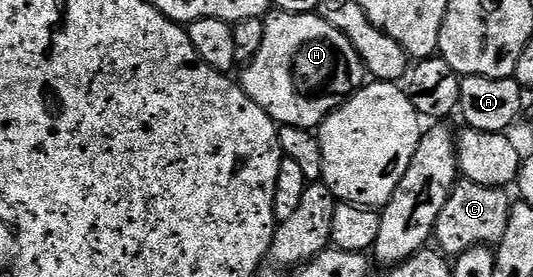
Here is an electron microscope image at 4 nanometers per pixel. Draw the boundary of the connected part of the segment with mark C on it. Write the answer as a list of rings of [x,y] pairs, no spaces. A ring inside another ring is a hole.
[[[466,179],[460,180],[451,190],[445,207],[441,207],[441,215],[437,215],[433,241],[438,252],[454,259],[474,245],[498,246],[505,235],[513,204],[512,198],[507,198],[507,192],[506,188],[494,189]]]

